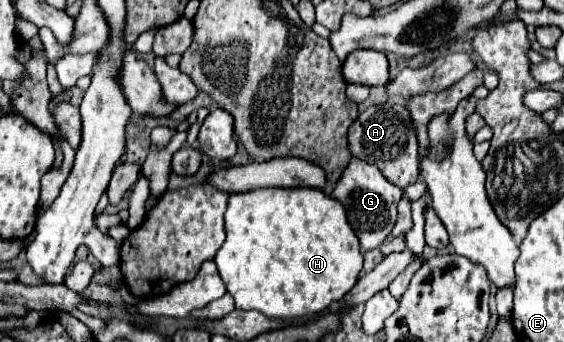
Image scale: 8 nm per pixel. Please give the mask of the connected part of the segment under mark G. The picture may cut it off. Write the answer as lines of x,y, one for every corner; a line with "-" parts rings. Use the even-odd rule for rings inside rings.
351,157
349,165
341,173
335,189
331,191
331,197
341,201
341,205
345,207
345,213
347,213
347,221
361,241
361,249
369,251
369,249
379,247
389,237
389,233
395,225
397,203
403,197
403,189
389,183
375,165
369,165
367,161
363,161
359,157

